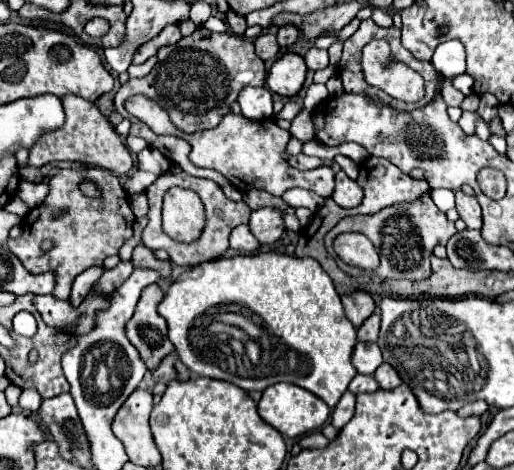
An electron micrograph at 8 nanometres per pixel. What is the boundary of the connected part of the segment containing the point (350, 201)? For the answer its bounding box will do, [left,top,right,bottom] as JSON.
[332,171,364,209]

